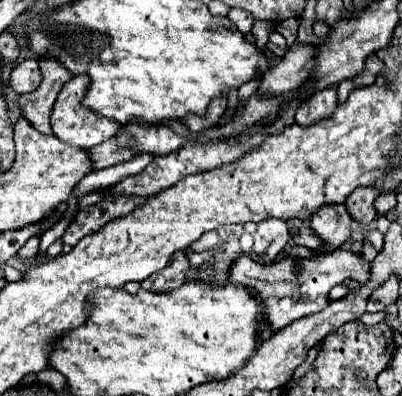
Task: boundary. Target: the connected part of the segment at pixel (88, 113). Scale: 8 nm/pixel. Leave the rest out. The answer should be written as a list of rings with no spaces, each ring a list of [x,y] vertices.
[[[84,73],[72,77],[60,91],[56,103],[54,103],[54,111],[52,111],[52,129],[54,135],[60,137],[64,143],[72,145],[72,147],[80,147],[80,149],[92,149],[96,145],[100,145],[102,141],[114,137],[122,125],[110,123],[106,117],[100,117],[98,113],[92,113],[92,109],[84,109],[82,99],[84,99],[84,89],[88,89],[88,77],[84,77]]]

